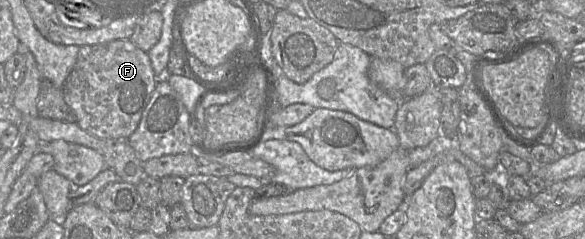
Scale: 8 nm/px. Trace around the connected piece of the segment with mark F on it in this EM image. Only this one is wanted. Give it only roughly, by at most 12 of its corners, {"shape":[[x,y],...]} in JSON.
{"shape":[[129,39],[81,46],[62,93],[81,129],[128,139],[157,81]]}

